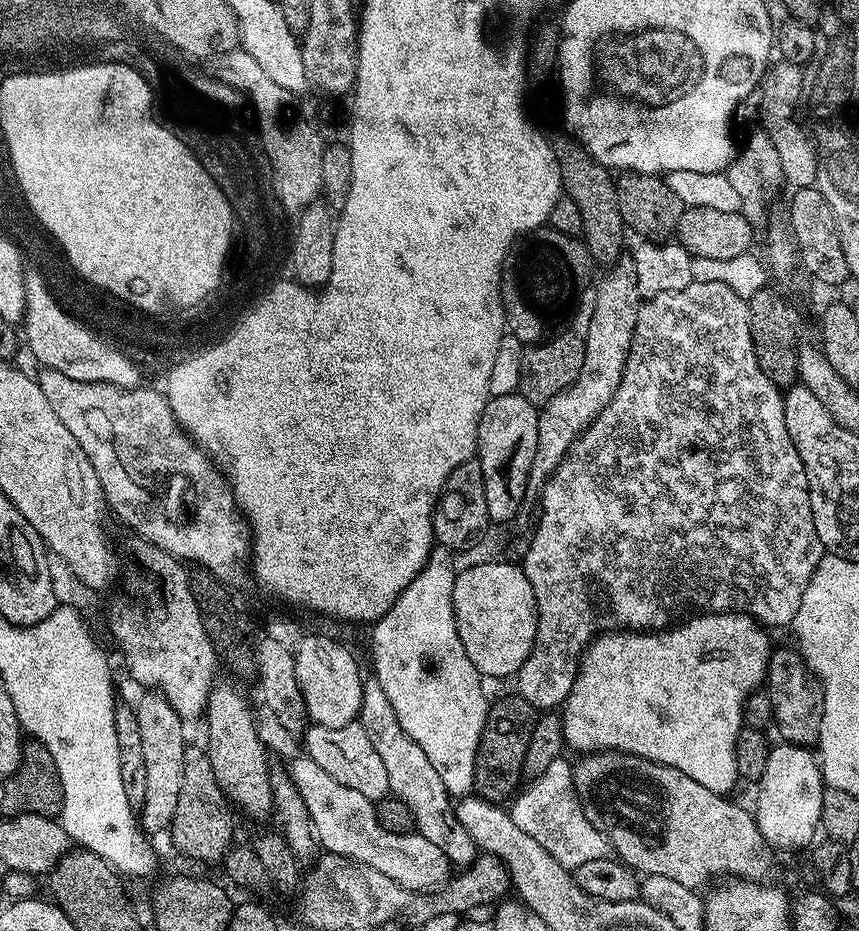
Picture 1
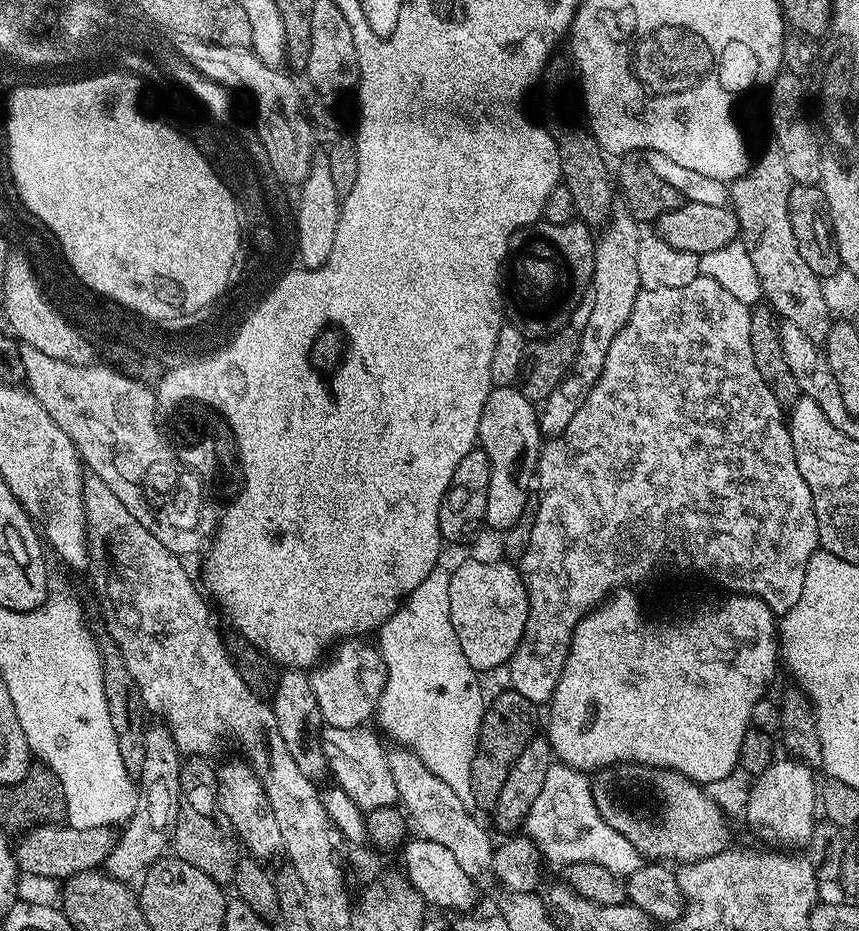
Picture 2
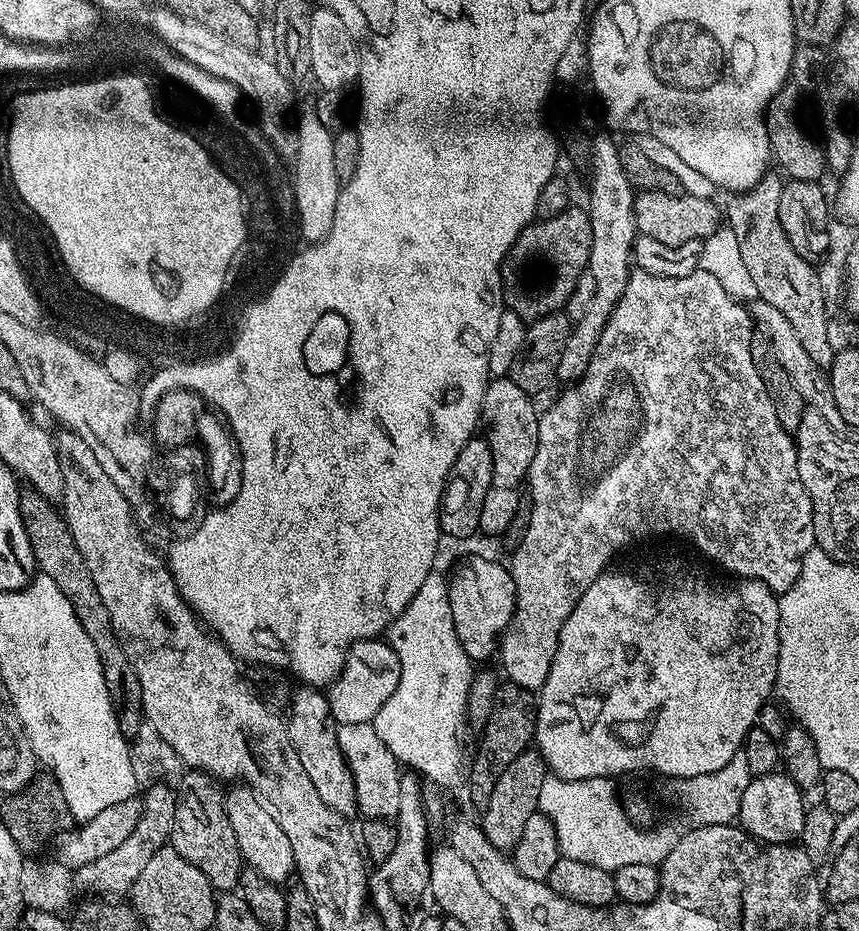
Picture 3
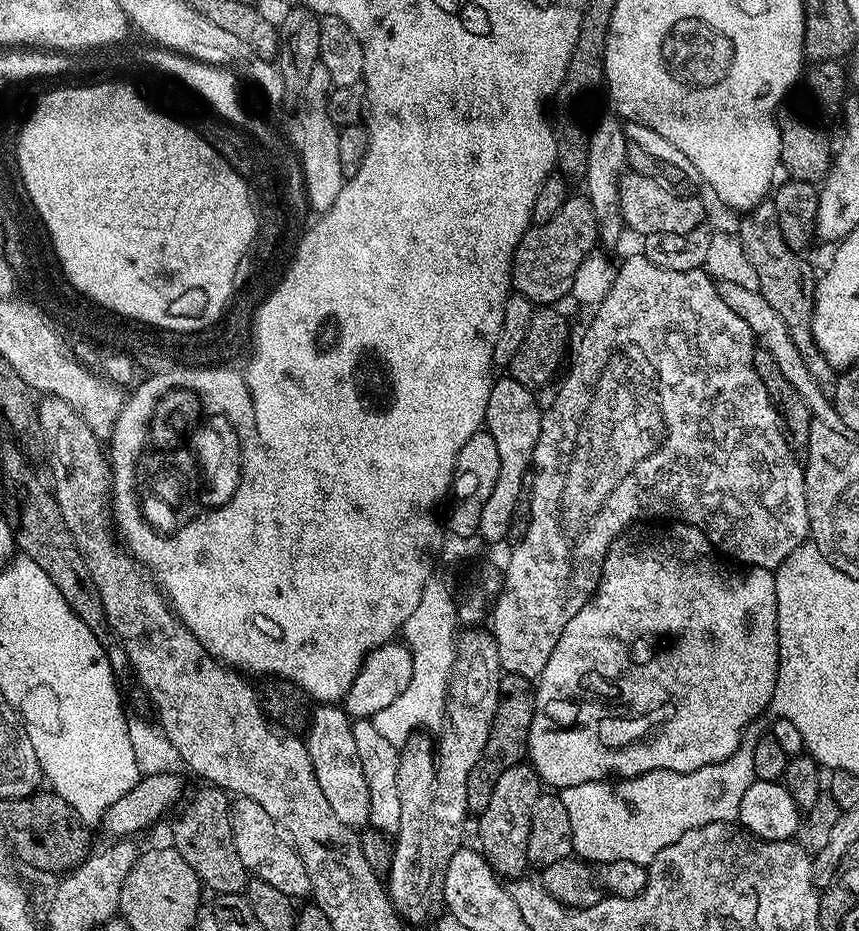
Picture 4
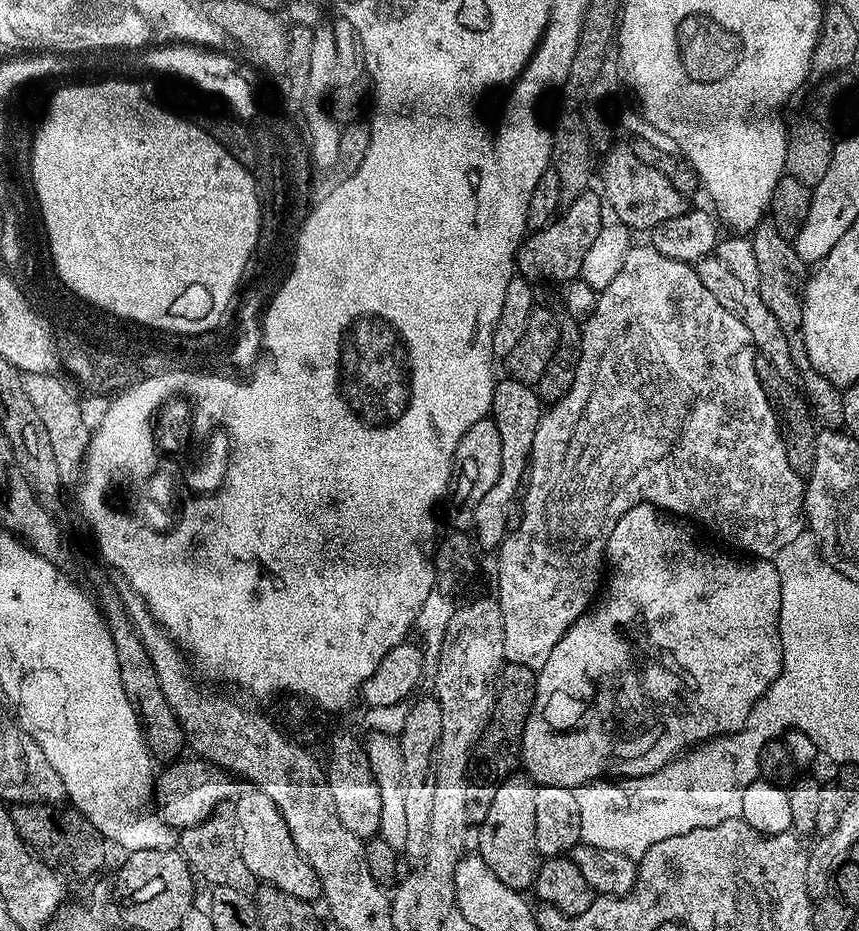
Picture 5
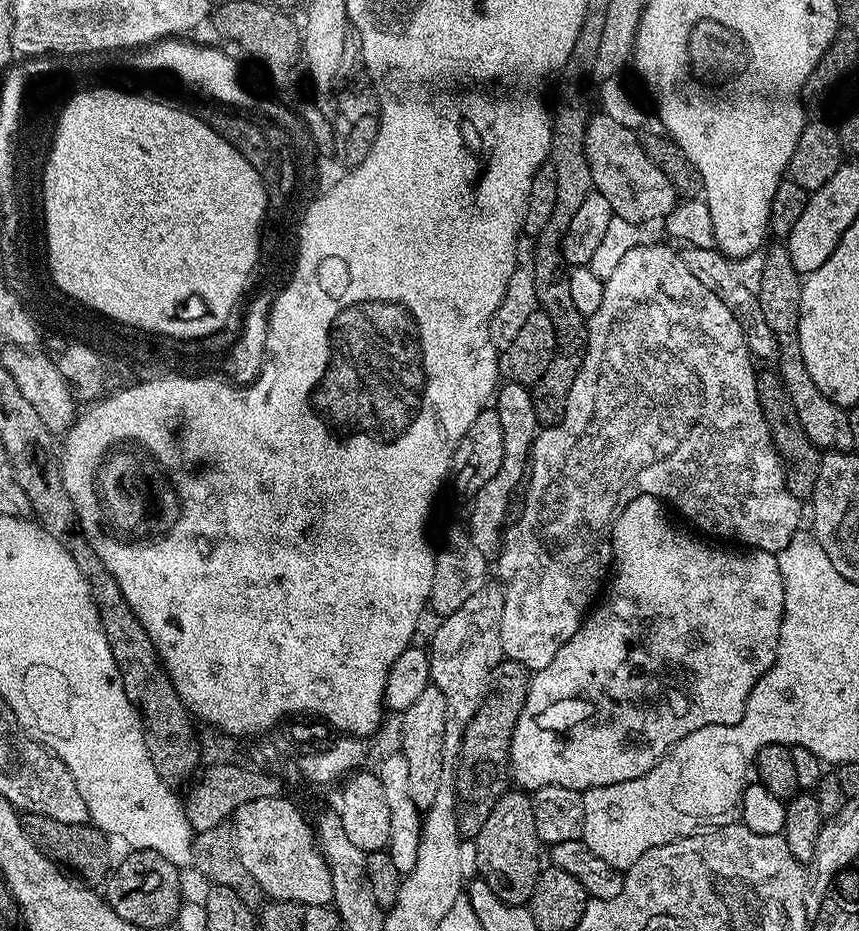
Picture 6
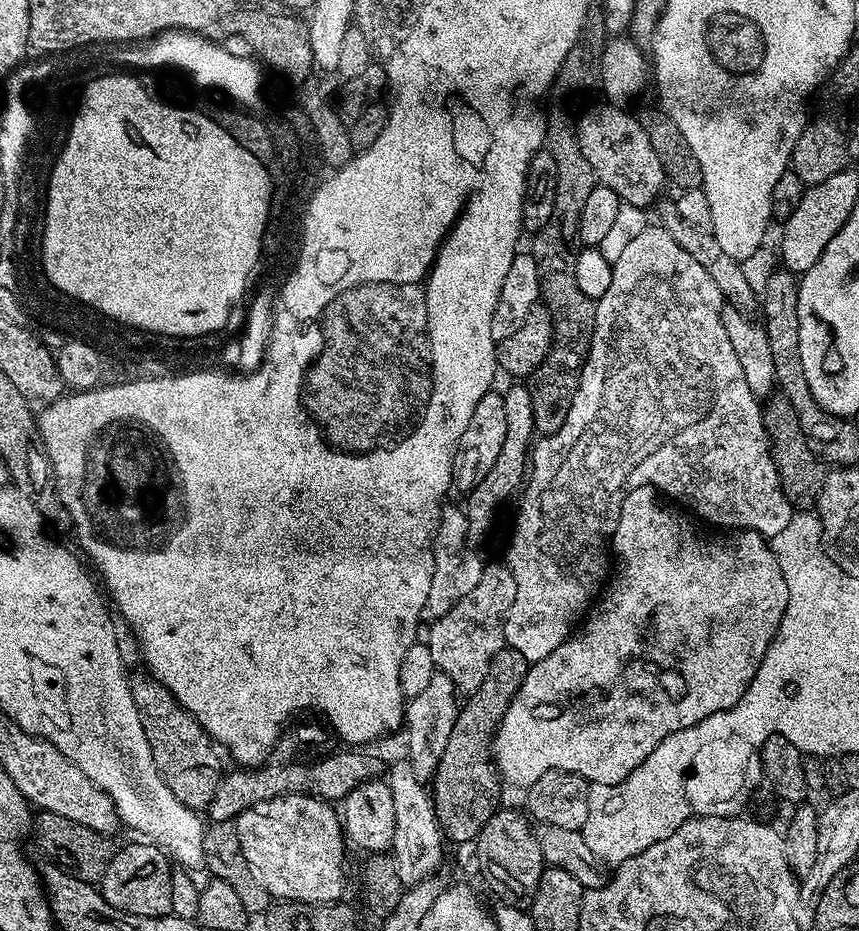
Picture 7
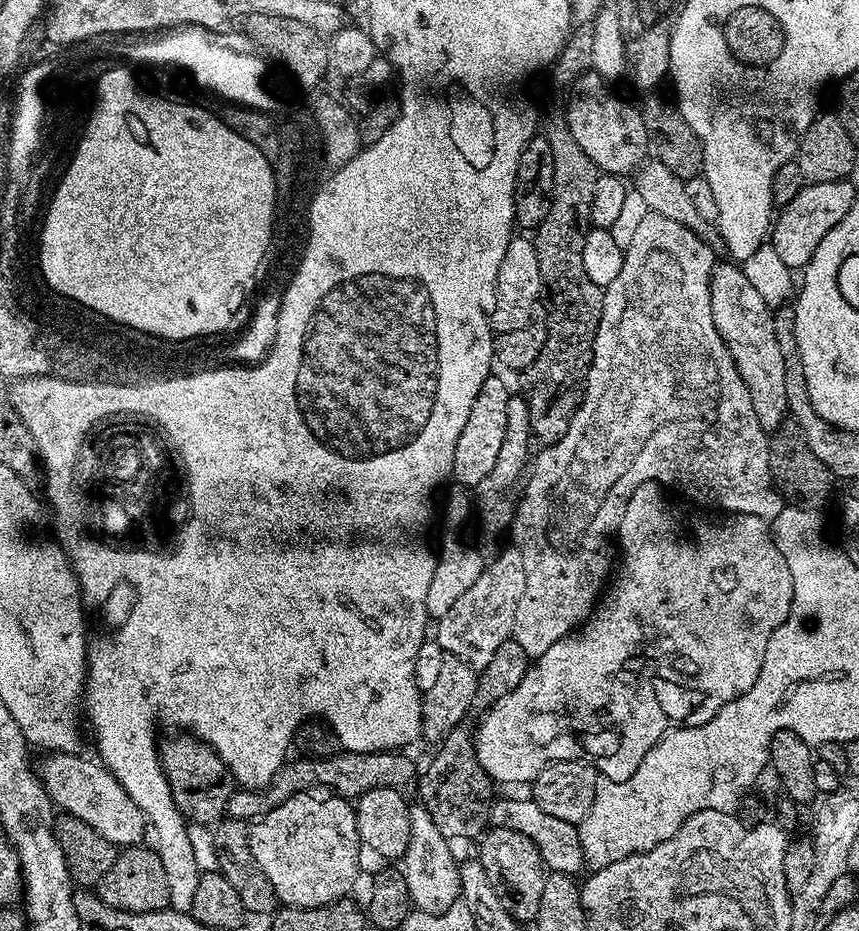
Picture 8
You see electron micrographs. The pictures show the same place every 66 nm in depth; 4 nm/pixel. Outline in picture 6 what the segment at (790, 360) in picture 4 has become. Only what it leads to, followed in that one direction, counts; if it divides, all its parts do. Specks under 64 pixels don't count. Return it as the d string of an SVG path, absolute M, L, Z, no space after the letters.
M689 247L687 251L684 261L690 270L690 274L694 274L694 278L698 278L698 282L702 282L702 286L706 286L706 290L714 293L728 307L730 314L734 314L734 318L742 326L744 339L748 341L749 353L757 361L775 361L778 354L776 336L770 331L770 326L766 326L766 314L762 314L759 295L748 287L743 275L738 271L737 265L735 268L732 265L735 263L715 247Z

